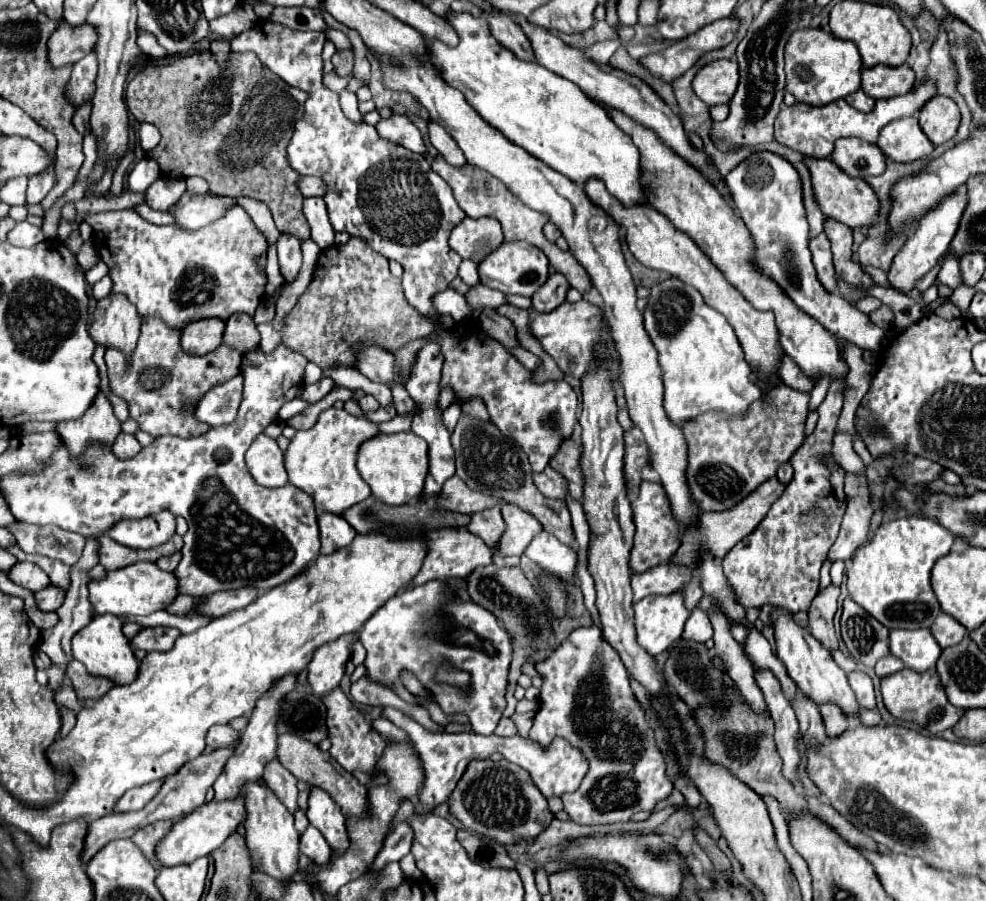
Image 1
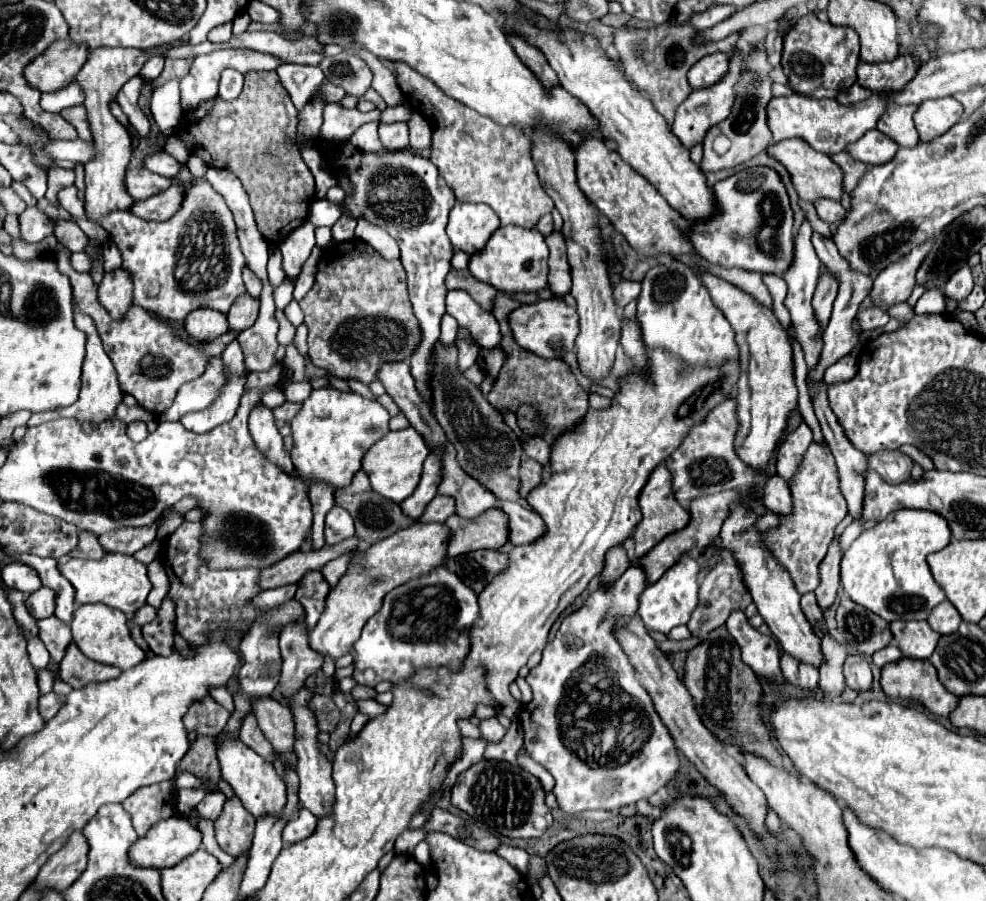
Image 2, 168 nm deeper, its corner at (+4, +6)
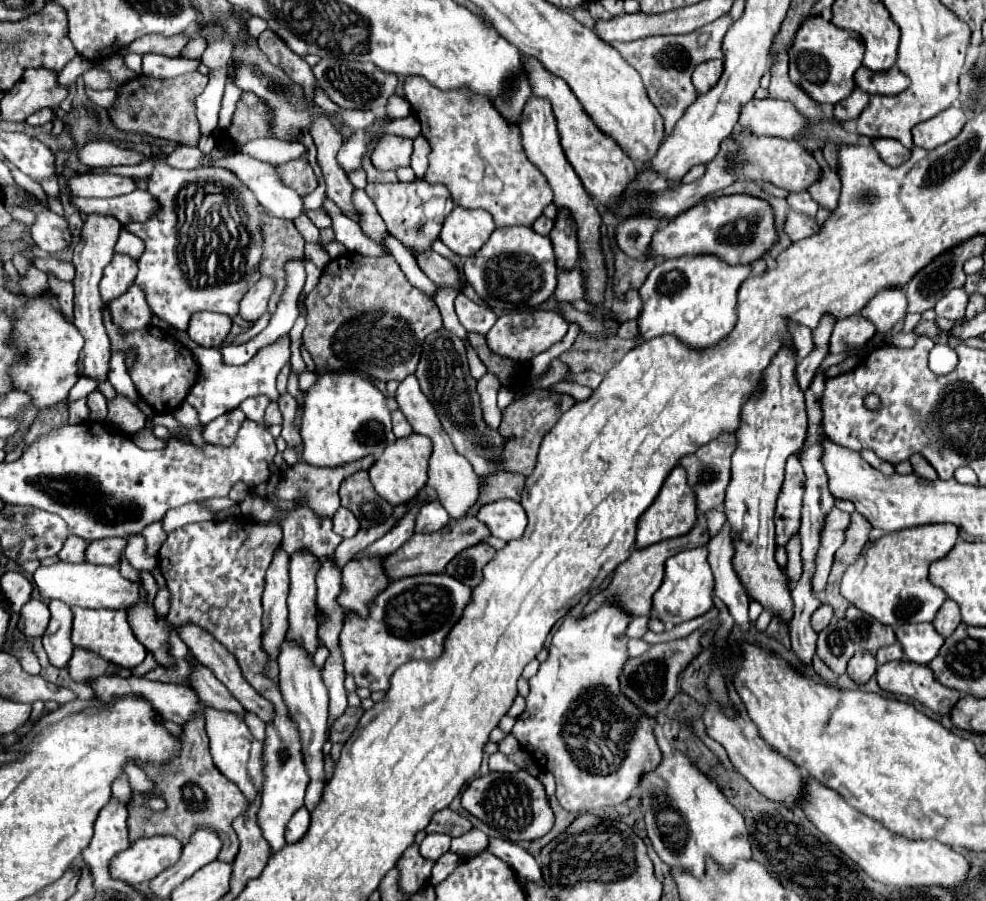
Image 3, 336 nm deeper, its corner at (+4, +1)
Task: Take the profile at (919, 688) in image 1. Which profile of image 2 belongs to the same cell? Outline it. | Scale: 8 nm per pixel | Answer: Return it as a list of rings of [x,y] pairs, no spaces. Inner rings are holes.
[[[901,658],[897,662],[885,664],[881,668],[881,688],[891,698],[907,698],[907,700],[915,698],[915,700],[919,700],[935,716],[949,716],[949,712],[953,712],[959,704],[959,698],[955,694],[947,692],[947,688],[943,688],[943,684],[937,678],[937,672],[929,660]]]

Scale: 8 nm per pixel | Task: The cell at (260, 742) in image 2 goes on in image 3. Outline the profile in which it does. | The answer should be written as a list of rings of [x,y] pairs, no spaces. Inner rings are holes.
[[[195,661],[193,677],[191,677],[191,687],[199,693],[199,697],[205,705],[219,709],[219,711],[231,711],[241,719],[245,717],[243,705],[217,681],[217,677],[207,667],[203,667],[197,661]]]

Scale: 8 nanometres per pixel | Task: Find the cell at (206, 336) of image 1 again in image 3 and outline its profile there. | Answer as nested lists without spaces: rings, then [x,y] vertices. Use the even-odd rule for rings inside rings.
[[[201,311],[191,317],[187,335],[201,347],[215,347],[225,341],[229,331],[231,331],[231,317]]]

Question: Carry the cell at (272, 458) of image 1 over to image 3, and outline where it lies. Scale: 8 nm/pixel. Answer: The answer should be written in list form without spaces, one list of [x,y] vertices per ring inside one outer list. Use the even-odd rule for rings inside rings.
[[[259,395],[259,397],[249,397],[249,399],[245,399],[239,407],[241,407],[241,411],[247,415],[247,419],[251,419],[251,421],[263,425],[263,427],[269,427],[267,423],[263,423],[263,413],[265,413],[267,405],[269,405],[269,399],[263,397],[263,395]]]

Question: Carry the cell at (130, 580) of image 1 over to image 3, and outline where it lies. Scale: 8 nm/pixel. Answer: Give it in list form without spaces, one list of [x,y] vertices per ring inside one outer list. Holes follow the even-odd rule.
[[[59,561],[49,567],[35,571],[35,585],[39,587],[45,601],[61,599],[71,607],[83,609],[129,609],[141,597],[141,583],[127,581],[117,567],[91,565],[91,563],[65,563]]]

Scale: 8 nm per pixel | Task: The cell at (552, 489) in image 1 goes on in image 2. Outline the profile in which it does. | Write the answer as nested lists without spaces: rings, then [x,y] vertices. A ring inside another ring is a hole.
[[[527,454],[521,456],[521,468],[519,468],[519,494],[521,498],[527,498],[527,494],[531,492],[531,488],[541,480],[541,464],[533,458],[529,458]]]

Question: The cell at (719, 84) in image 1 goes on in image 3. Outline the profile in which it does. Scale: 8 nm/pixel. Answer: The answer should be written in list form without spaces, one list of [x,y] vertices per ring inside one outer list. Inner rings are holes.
[[[711,59],[695,67],[693,71],[693,85],[699,93],[707,93],[721,77],[723,73],[723,61],[721,59]]]

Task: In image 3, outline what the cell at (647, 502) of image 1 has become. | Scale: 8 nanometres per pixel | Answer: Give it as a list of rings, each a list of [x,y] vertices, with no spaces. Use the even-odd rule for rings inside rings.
[[[675,465],[675,469],[667,475],[667,481],[663,483],[663,489],[659,491],[659,497],[651,503],[651,509],[647,509],[647,513],[643,513],[643,517],[639,519],[639,529],[637,529],[637,549],[645,549],[653,543],[659,543],[663,539],[671,539],[671,537],[681,537],[685,533],[691,531],[691,527],[695,525],[697,519],[697,507],[695,507],[695,493],[691,491],[691,487],[687,485],[687,477],[685,477],[685,469],[681,465]]]

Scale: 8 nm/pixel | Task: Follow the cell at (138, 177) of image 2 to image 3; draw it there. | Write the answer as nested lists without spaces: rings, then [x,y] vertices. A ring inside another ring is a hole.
[[[81,173],[69,179],[69,189],[75,197],[119,197],[137,189],[137,183],[131,177],[121,175],[93,175]]]

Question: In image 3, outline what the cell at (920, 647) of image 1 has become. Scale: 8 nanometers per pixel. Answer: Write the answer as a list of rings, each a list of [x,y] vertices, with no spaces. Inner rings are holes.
[[[907,623],[895,629],[897,641],[909,661],[927,665],[943,645],[943,637],[935,631],[931,623]]]

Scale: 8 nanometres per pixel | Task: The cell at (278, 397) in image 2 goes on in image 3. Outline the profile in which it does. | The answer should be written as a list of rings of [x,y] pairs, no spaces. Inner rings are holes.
[[[287,333],[285,337],[279,337],[277,341],[273,341],[271,345],[261,347],[249,363],[239,365],[239,367],[231,365],[229,373],[227,373],[229,377],[221,377],[221,353],[217,349],[205,349],[205,347],[195,349],[195,359],[197,359],[197,363],[203,371],[203,379],[193,385],[193,389],[189,391],[185,401],[191,407],[195,407],[197,415],[199,415],[199,421],[203,425],[211,423],[219,415],[225,415],[225,413],[237,409],[241,405],[241,401],[245,401],[247,397],[253,397],[257,393],[267,395],[271,401],[277,401],[279,393],[275,389],[275,377],[281,371],[281,367],[285,363],[289,363],[289,357],[291,357],[289,347],[291,347],[291,339],[289,339],[289,333]]]

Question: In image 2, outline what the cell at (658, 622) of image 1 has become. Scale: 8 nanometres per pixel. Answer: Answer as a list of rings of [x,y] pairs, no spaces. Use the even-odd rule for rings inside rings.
[[[683,554],[683,558],[679,560],[679,564],[671,566],[659,578],[659,582],[649,584],[645,588],[645,592],[639,598],[639,610],[637,610],[637,614],[641,616],[645,628],[667,634],[671,628],[689,622],[691,612],[699,604],[699,596],[697,596],[697,592],[699,592],[699,584],[697,584],[699,570],[701,570],[701,564],[695,558],[691,558],[689,554]]]

